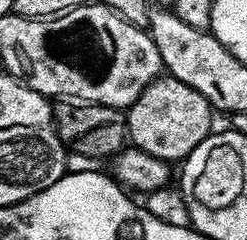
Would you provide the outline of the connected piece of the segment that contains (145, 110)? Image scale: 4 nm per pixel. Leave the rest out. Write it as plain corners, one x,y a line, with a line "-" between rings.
164,74
148,86
126,110
127,137
135,149
169,162
183,161
212,132
214,109
188,84

